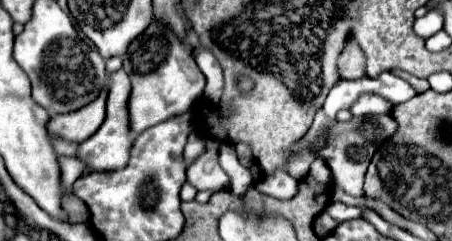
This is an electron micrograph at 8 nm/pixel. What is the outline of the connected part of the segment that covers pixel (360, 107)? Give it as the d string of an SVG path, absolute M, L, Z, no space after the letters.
M360 94L360 98L350 106L352 116L364 116L364 114L388 114L392 112L392 104L384 98L378 98L376 94Z

